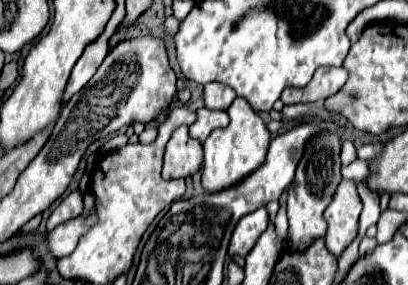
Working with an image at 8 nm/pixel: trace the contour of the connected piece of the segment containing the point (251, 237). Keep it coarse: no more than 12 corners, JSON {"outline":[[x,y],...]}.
{"outline":[[264,206],[234,228],[228,254],[246,256],[268,226]]}

